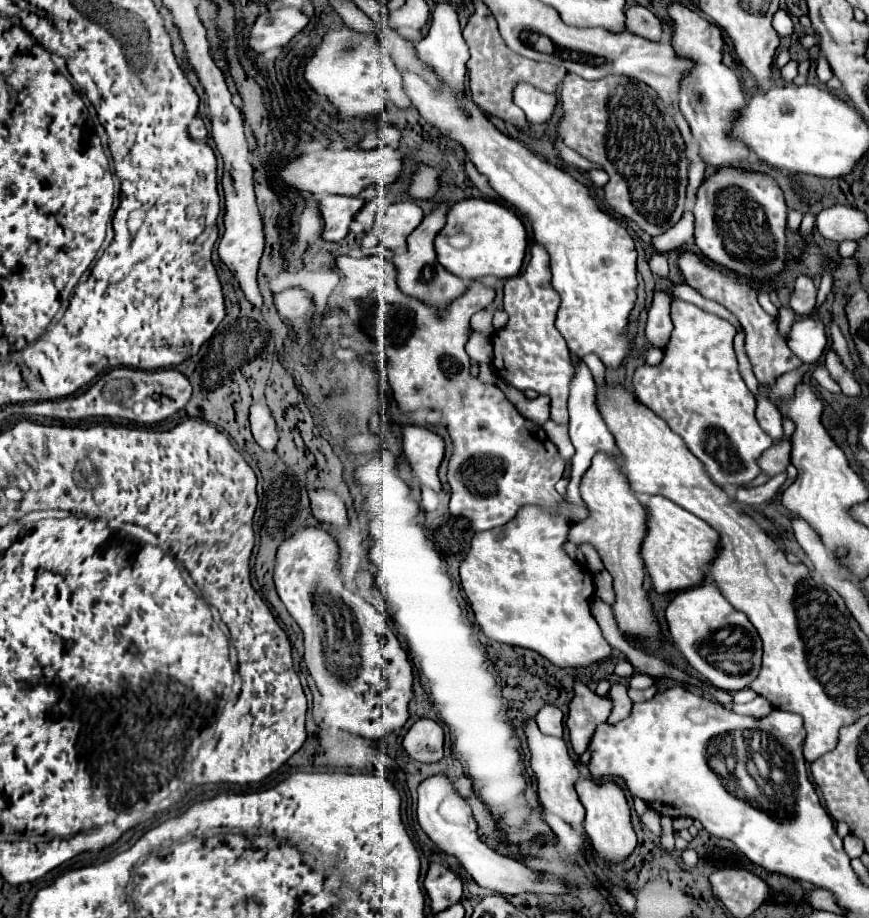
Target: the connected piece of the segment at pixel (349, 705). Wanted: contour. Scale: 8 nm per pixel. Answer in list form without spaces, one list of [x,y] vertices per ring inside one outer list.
[[[315,525],[299,527],[277,549],[273,581],[281,601],[305,635],[305,663],[321,693],[321,707],[325,711],[323,719],[329,719],[329,723],[335,727],[343,727],[349,733],[373,741],[401,729],[409,719],[407,705],[413,695],[413,673],[407,661],[407,653],[401,649],[399,639],[387,627],[383,615],[363,597],[343,587],[339,571],[339,545],[335,537]]]

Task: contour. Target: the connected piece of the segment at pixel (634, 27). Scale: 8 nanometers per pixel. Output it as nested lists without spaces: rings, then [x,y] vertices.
[[[631,5],[625,11],[627,17],[627,29],[629,33],[647,37],[649,41],[659,41],[663,35],[663,27],[661,21],[643,5]]]

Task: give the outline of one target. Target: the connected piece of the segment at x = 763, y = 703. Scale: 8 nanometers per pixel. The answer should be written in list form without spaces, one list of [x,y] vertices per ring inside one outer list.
[[[757,696],[754,701],[746,704],[734,704],[733,711],[741,714],[753,717],[764,717],[771,711],[771,704],[761,696]]]

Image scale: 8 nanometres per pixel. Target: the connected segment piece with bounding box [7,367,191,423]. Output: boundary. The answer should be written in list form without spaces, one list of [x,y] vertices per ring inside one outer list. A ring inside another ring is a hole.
[[[115,367],[101,375],[89,391],[85,391],[79,397],[69,397],[61,401],[47,401],[47,403],[27,403],[27,405],[9,405],[7,409],[13,409],[21,415],[43,415],[43,417],[59,417],[59,419],[85,419],[85,417],[123,417],[139,423],[157,423],[163,421],[177,411],[181,411],[187,401],[191,399],[191,383],[189,379],[175,371],[139,371],[131,367]],[[135,403],[143,403],[143,415],[133,413]]]

